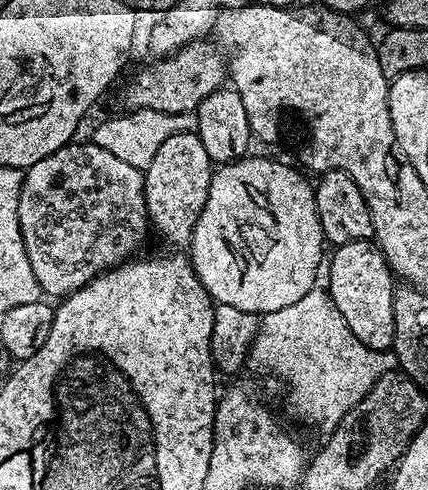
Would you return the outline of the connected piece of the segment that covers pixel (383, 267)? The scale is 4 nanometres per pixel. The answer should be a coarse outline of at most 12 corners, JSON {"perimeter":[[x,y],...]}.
{"perimeter":[[373,241],[328,258],[330,299],[352,336],[390,350],[396,275]]}

